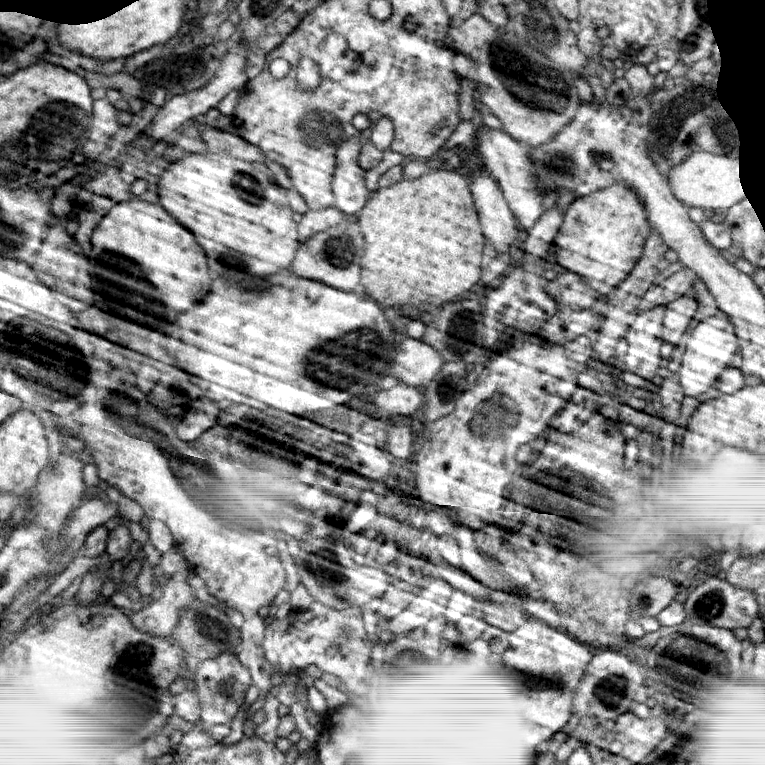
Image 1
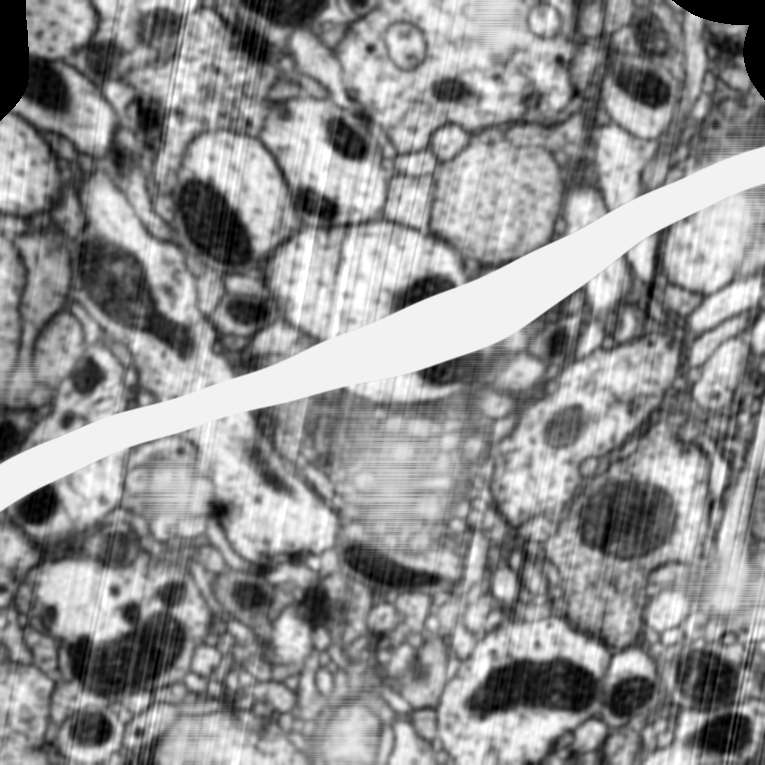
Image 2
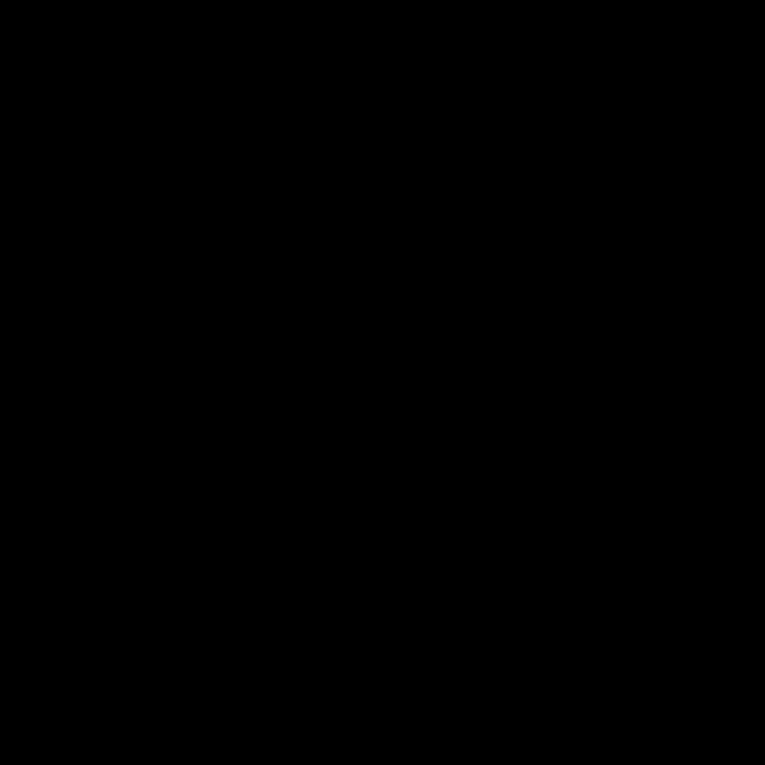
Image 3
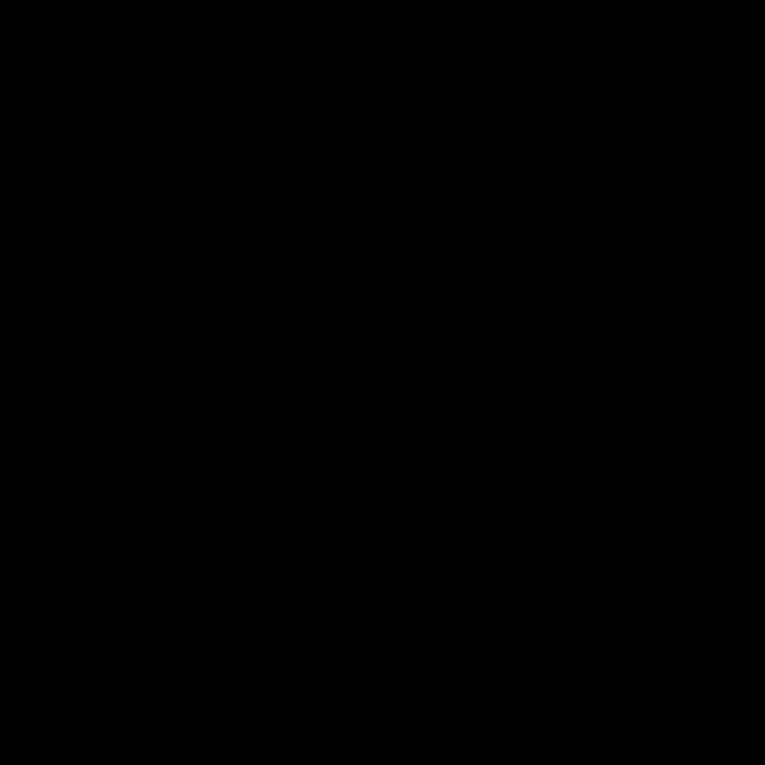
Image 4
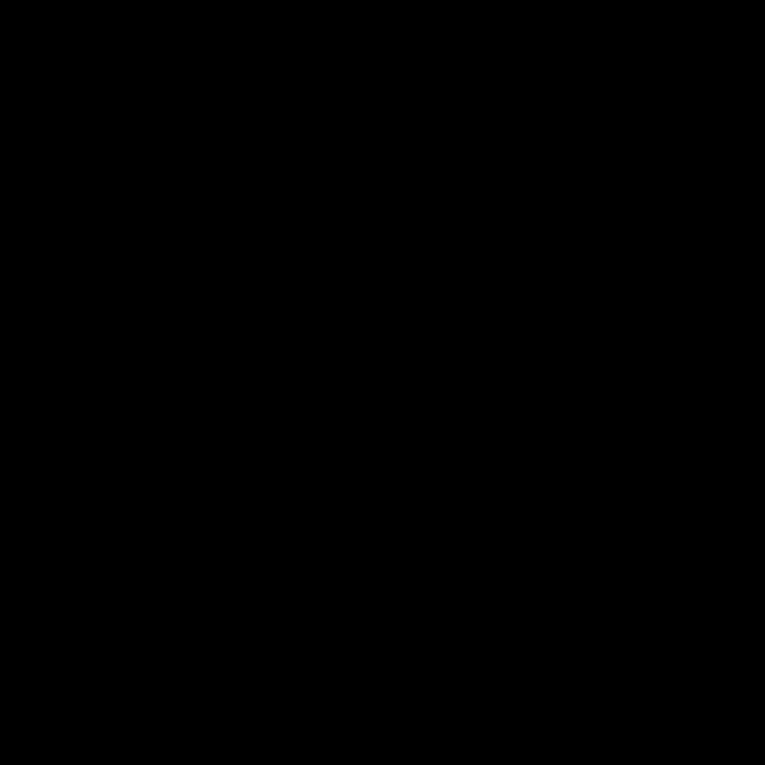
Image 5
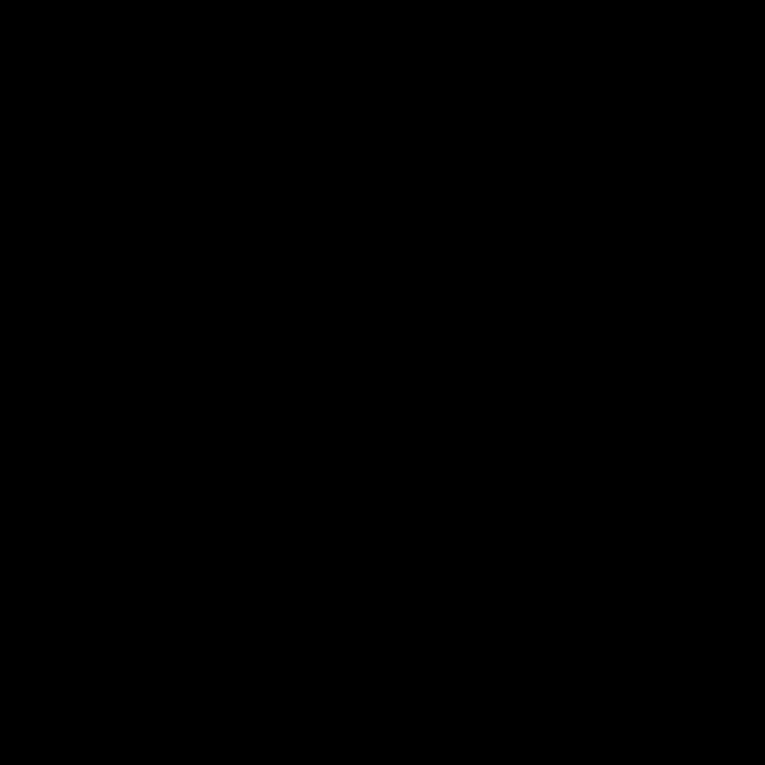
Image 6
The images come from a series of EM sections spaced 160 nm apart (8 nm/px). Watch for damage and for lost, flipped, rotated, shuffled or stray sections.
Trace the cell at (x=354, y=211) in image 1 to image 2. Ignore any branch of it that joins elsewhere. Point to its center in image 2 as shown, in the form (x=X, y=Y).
(x=449, y=143)

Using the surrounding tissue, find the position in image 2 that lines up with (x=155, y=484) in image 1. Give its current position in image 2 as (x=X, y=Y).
(x=197, y=434)

